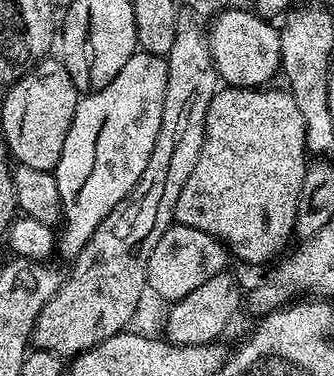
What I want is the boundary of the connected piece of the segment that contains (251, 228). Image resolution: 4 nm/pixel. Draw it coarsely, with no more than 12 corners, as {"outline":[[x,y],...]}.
{"outline":[[222,86],[173,218],[245,263],[294,238],[303,113]]}

